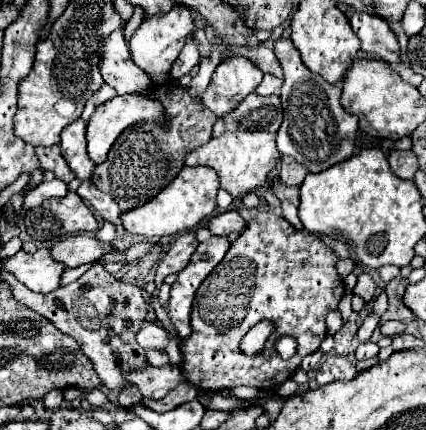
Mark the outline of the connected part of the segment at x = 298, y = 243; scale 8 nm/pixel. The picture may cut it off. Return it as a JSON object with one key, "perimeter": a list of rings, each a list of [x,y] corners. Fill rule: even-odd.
{"perimeter":[[[261,211],[253,219],[249,219],[245,231],[239,235],[237,241],[231,243],[231,249],[227,251],[223,261],[205,277],[205,281],[195,293],[191,309],[193,331],[187,339],[181,339],[179,343],[181,351],[179,369],[183,379],[203,391],[231,389],[237,385],[251,385],[265,391],[277,389],[285,379],[289,379],[295,373],[305,355],[311,355],[319,349],[321,341],[327,335],[325,317],[329,311],[337,309],[345,291],[345,283],[335,269],[337,261],[339,261],[337,253],[331,247],[327,247],[317,235],[295,231],[293,225],[289,225],[283,217],[271,211]],[[263,319],[271,321],[275,325],[275,331],[269,335],[265,343],[267,347],[261,355],[247,357],[239,351],[239,341],[253,325],[257,325]],[[283,335],[291,335],[299,343],[297,355],[289,361],[283,361],[273,347],[275,341]]]}

